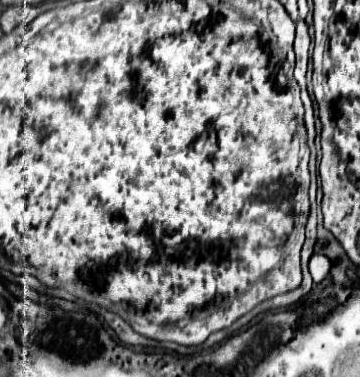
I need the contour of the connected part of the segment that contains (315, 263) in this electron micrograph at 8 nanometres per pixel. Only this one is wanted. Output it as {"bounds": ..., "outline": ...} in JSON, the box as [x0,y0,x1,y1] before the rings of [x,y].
{"bounds":[310,254,332,284],"outline":[[[314,254],[314,256],[310,258],[310,274],[312,274],[314,282],[320,284],[320,282],[330,274],[330,268],[332,268],[332,264],[330,264],[330,260],[328,260],[326,256]]]}

